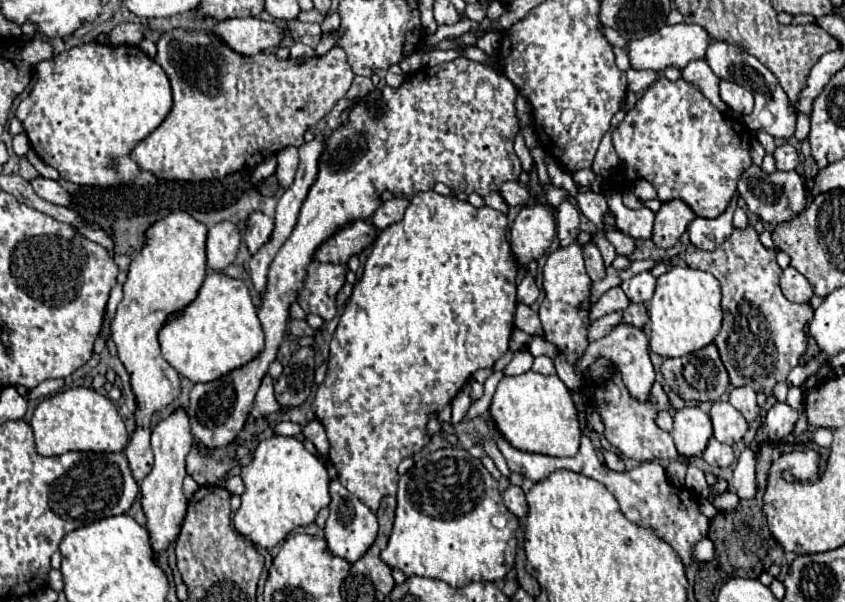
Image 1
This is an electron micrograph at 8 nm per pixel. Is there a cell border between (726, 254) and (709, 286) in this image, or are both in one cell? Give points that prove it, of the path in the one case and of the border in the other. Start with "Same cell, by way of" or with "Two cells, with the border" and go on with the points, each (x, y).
Two cells, with the border (680, 261), (690, 266), (690, 268), (710, 272), (720, 281), (723, 322), (720, 333), (716, 336), (714, 343)

